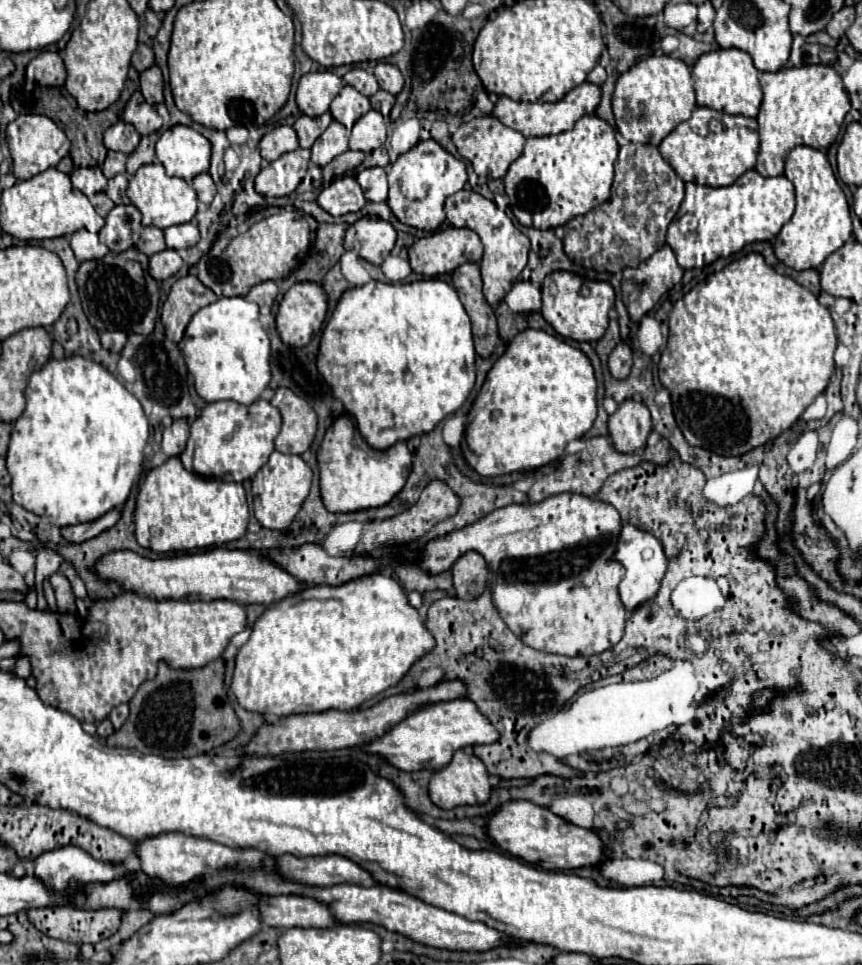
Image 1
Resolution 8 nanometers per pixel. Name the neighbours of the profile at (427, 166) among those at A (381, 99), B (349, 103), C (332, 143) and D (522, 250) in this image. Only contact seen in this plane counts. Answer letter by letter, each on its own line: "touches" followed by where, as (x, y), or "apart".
A: apart
B: apart
C: apart
D: touches (447, 197)

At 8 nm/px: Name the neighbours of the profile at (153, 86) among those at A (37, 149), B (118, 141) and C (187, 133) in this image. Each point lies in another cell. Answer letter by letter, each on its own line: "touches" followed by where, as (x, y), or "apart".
A: apart
B: apart
C: apart

